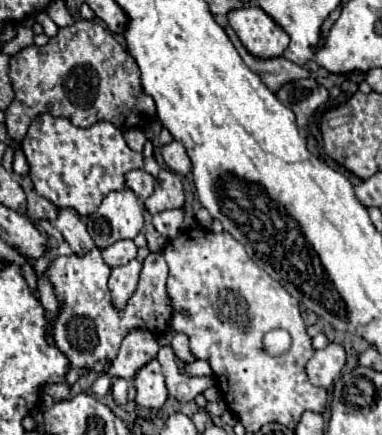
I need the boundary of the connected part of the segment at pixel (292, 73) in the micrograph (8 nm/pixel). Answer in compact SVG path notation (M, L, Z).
M230 25L224 27L228 31L228 37L232 39L232 43L236 43L236 49L240 51L240 57L244 59L244 63L260 75L260 79L268 85L268 89L272 93L276 93L282 85L286 83L292 83L292 81L298 81L298 79L306 79L310 77L308 69L304 67L298 67L296 63L290 63L288 59L284 57L274 57L274 59L258 59L258 57L252 57L240 43L240 39L236 37L236 33L230 29Z

